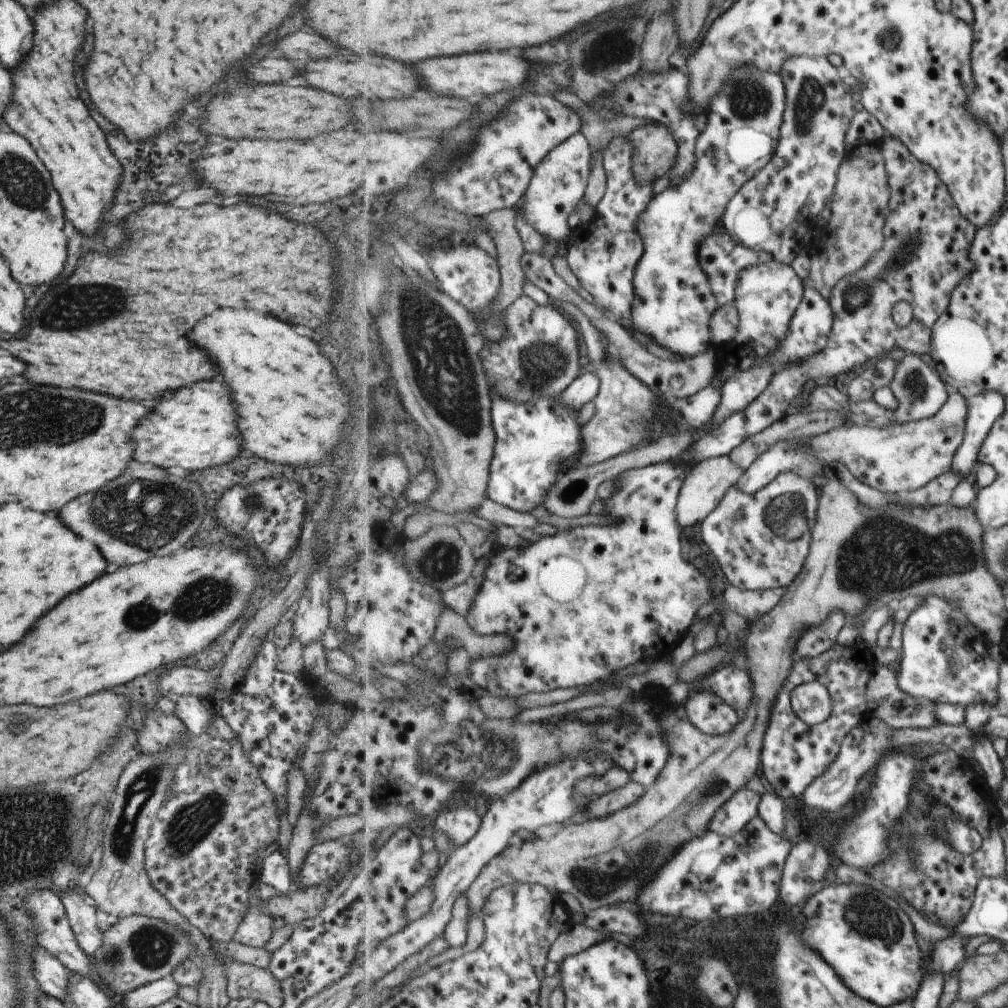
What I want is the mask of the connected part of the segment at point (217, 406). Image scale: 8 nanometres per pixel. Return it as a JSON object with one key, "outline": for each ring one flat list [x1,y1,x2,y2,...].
{"outline":[[199,380,189,388,179,388,175,391,165,391,156,402,149,406,149,412,130,430,129,438,133,443,133,461,145,464,151,462,159,468,181,468,187,472,205,470,216,467,243,453,240,448,240,436,233,414,233,406,229,400,227,386,219,380]]}

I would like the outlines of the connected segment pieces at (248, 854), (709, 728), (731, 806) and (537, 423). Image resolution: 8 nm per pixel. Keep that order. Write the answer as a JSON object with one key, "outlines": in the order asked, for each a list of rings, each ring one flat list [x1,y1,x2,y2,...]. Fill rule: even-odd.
{"outlines":[[[156,709,142,710,142,714,145,715,142,727,137,731,135,742,140,747,141,752,152,753,159,750,165,745,171,744,172,740,179,735,188,736,187,752,184,759,177,765,174,772,174,781,171,783,169,790,165,793,165,798,161,803,161,806,155,813,155,820,151,823,149,836,144,842,144,871,147,875,150,885,163,897,171,906,182,914,191,926,195,926,197,930,201,931,201,934,207,940,216,940,218,943,227,943,231,940,235,929,239,926,243,914,248,906,248,896,251,894,251,886,257,882,257,876,260,874,262,869,262,860,273,851,279,849,279,843,277,843,277,812,276,812,276,800,274,799,273,793,264,785,264,782,259,776,257,768,253,766,253,763,249,760,246,752,241,748,240,742,237,737,227,738,225,740,215,740,215,733,201,734,196,737,187,732,184,724,173,714,163,713],[217,746,221,747,221,762,211,768,205,764,205,758,207,756,215,756,215,749]],[[713,689,693,691,683,704,689,720,705,734,729,734,740,722,736,708,727,704]],[[747,787,740,788,734,797,716,812,709,828,726,837,736,835,760,814,761,801,762,795]],[[493,396,493,426,497,428,497,452,491,464,491,480,488,484,487,497,519,512,531,512,536,506,544,504,548,492,553,490,559,476,572,468,572,460,584,455,583,430,579,426,577,413,560,403,556,398,542,398,530,403,511,402,499,396]]]}

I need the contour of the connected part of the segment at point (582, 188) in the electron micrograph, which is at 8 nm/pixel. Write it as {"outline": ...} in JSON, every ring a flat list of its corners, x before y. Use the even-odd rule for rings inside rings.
{"outline":[[577,133,573,136,570,136,567,140,565,140,564,143,561,143,559,146,557,146,557,148,554,148,542,161,541,164,539,164,539,166,536,166,536,172,533,175,532,178,532,182,529,185,528,191,524,194,523,196,523,200,524,200,524,206,522,207,522,210,519,211,518,210,518,206,516,206,517,208,517,212,519,212,519,215,523,215,527,220,528,223,531,223,543,236,545,236,545,238,547,239,555,239,558,240,559,242,563,241,563,238,565,238,565,236,568,236,569,232,571,232,572,228,569,228,569,216,571,216,571,212,576,211,577,208,577,204,579,204,579,202,581,202,581,200,583,200,583,196,586,196,586,188,588,187,589,181,590,181,590,174,589,174,589,170,591,170,592,166,591,166,591,156,593,156,593,154,591,154,591,144,589,144,589,140,587,140,587,138,585,138,585,136,583,136,583,134,581,133]]}

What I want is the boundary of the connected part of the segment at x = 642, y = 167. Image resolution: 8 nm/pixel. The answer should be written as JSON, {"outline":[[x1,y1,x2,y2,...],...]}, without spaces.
{"outline":[[651,123,637,127,630,136,635,144,635,172,636,176,640,177,641,181,648,181,651,185,657,182,663,174,669,174,672,166,676,163,680,145,677,142,676,136,673,131,663,123]]}

